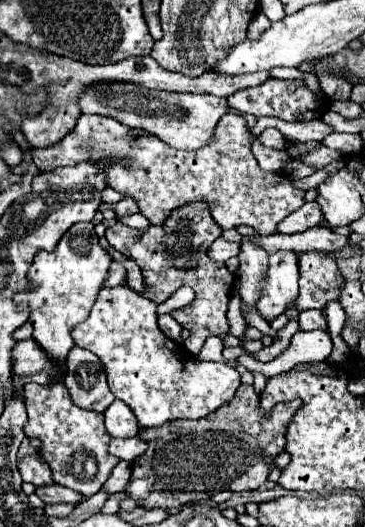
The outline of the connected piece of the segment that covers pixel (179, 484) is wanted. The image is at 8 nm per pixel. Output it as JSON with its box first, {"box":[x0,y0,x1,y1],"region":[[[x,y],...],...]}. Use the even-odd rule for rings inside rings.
{"box":[125,385,301,509],"region":[[[241,385],[227,405],[221,405],[215,413],[203,419],[173,419],[161,427],[141,429],[137,437],[149,447],[133,461],[137,467],[133,467],[125,493],[135,499],[139,507],[155,509],[181,507],[185,503],[209,499],[209,495],[165,497],[165,493],[253,491],[267,481],[269,471],[273,469],[273,459],[285,451],[287,423],[299,407],[301,403],[297,403],[297,399],[291,403],[279,403],[265,421],[263,413],[259,413],[259,397],[253,387]],[[155,499],[163,499],[157,501],[163,505],[155,505]]]}

